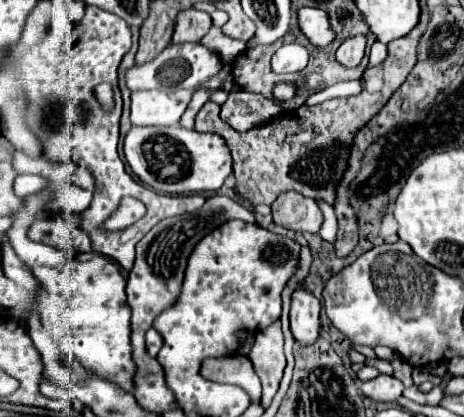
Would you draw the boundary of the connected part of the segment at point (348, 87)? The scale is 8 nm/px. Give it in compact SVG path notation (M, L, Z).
M362 79L353 80L353 82L339 82L339 84L333 84L329 88L323 88L315 94L311 94L307 100L305 100L305 106L315 106L315 104L321 104L329 98L339 98L339 96L355 96L361 92Z

